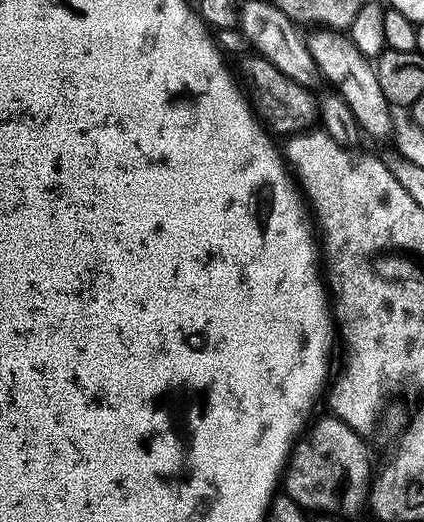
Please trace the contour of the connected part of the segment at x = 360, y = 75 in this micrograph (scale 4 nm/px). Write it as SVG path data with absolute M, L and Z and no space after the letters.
M326 27L315 29L316 33L306 34L305 42L308 51L320 69L324 82L333 85L338 96L349 107L360 130L373 137L390 138L393 133L393 106L385 99L385 91L381 91L381 83L377 83L374 64L351 42L346 32Z

